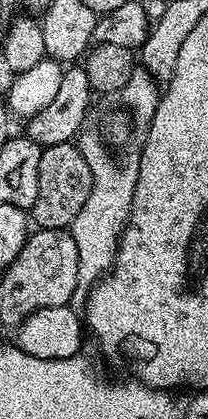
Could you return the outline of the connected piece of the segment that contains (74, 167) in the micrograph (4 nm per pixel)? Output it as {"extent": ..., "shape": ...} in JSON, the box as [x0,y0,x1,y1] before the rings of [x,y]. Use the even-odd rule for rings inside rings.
{"extent":[29,143,93,229],"shape":[[[78,143],[58,144],[43,149],[41,167],[37,170],[37,202],[33,202],[29,209],[34,227],[70,229],[73,218],[77,218],[81,206],[85,206],[92,190],[93,174]]]}

